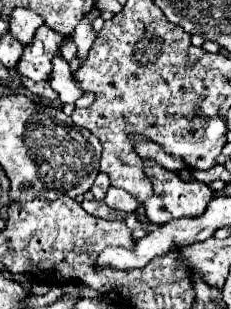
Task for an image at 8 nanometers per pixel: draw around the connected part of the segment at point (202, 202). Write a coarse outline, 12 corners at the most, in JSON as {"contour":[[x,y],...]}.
{"contour":[[144,160],[152,222],[200,216],[214,190]]}

